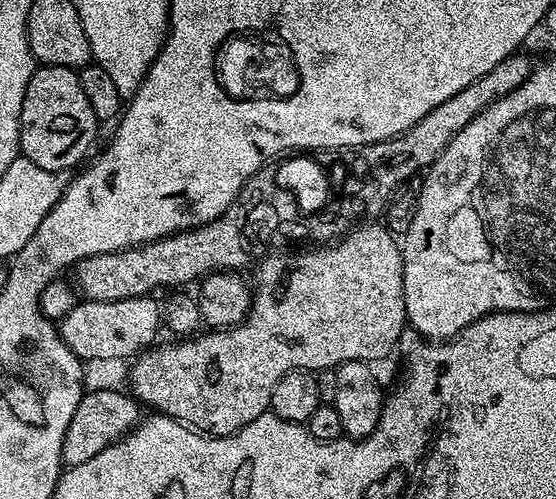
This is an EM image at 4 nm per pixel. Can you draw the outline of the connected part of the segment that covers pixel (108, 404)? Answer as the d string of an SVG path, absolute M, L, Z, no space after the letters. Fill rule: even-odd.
M112 388L85 391L78 402L78 410L74 410L74 418L70 418L70 426L66 426L66 438L62 438L60 459L68 468L82 466L82 462L90 462L94 454L102 454L108 444L115 444L140 423L141 405L134 396L124 392L115 392Z

